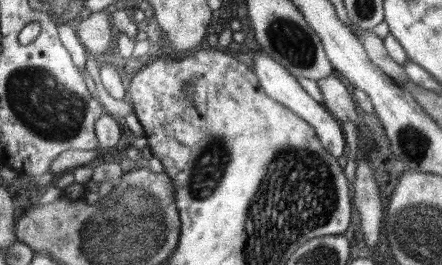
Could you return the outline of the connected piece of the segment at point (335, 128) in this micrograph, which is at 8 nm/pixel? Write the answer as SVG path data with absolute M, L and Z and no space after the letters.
M260 49L258 52L252 51L248 57L254 61L254 72L259 79L262 91L276 103L281 103L285 108L288 108L288 110L302 118L302 120L306 120L314 130L321 146L332 156L336 156L336 158L342 156L342 152L344 152L344 148L346 148L346 142L344 142L345 132L343 131L341 123L333 117L325 106L316 102L316 100L302 88L296 77L289 74L286 68L283 68L276 60L272 60L270 56L266 55Z

